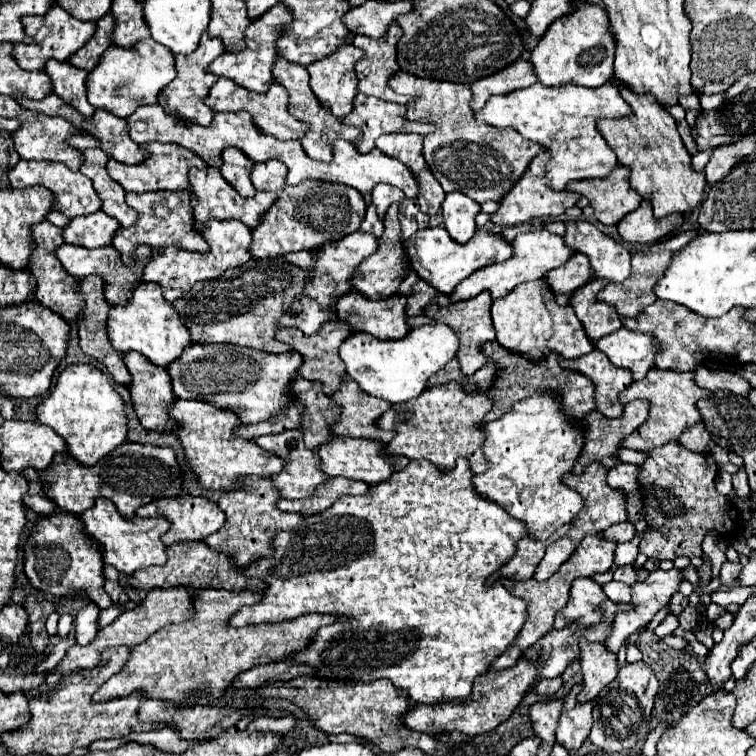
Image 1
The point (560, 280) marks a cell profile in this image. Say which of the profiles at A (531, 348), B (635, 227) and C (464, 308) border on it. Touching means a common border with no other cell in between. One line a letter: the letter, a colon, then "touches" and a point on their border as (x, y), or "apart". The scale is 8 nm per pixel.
A: touches (553, 294)
B: apart
C: apart

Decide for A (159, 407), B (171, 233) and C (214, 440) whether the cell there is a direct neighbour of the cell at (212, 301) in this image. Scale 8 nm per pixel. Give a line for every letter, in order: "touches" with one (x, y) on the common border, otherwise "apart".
A: apart
B: apart
C: apart

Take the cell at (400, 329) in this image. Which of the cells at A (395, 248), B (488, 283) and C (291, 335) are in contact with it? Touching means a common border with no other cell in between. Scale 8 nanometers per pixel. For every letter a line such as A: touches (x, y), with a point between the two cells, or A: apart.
A: touches (369, 298)
B: apart
C: touches (346, 322)

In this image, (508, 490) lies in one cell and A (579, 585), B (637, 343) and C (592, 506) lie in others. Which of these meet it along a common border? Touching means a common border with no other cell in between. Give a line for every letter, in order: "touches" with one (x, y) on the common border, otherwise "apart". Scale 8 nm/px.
A: apart
B: apart
C: touches (574, 490)

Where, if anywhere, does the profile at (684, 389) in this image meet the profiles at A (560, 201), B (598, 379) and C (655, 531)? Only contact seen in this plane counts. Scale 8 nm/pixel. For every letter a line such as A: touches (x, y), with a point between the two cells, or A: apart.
A: apart
B: touches (621, 392)
C: touches (661, 445)

